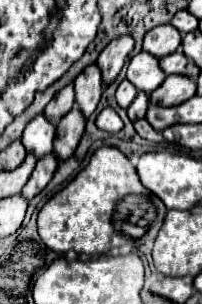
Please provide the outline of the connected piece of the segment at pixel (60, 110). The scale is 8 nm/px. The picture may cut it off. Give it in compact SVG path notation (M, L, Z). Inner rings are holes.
M66 85L44 109L44 115L50 119L50 123L58 123L70 109L74 107L74 87Z

